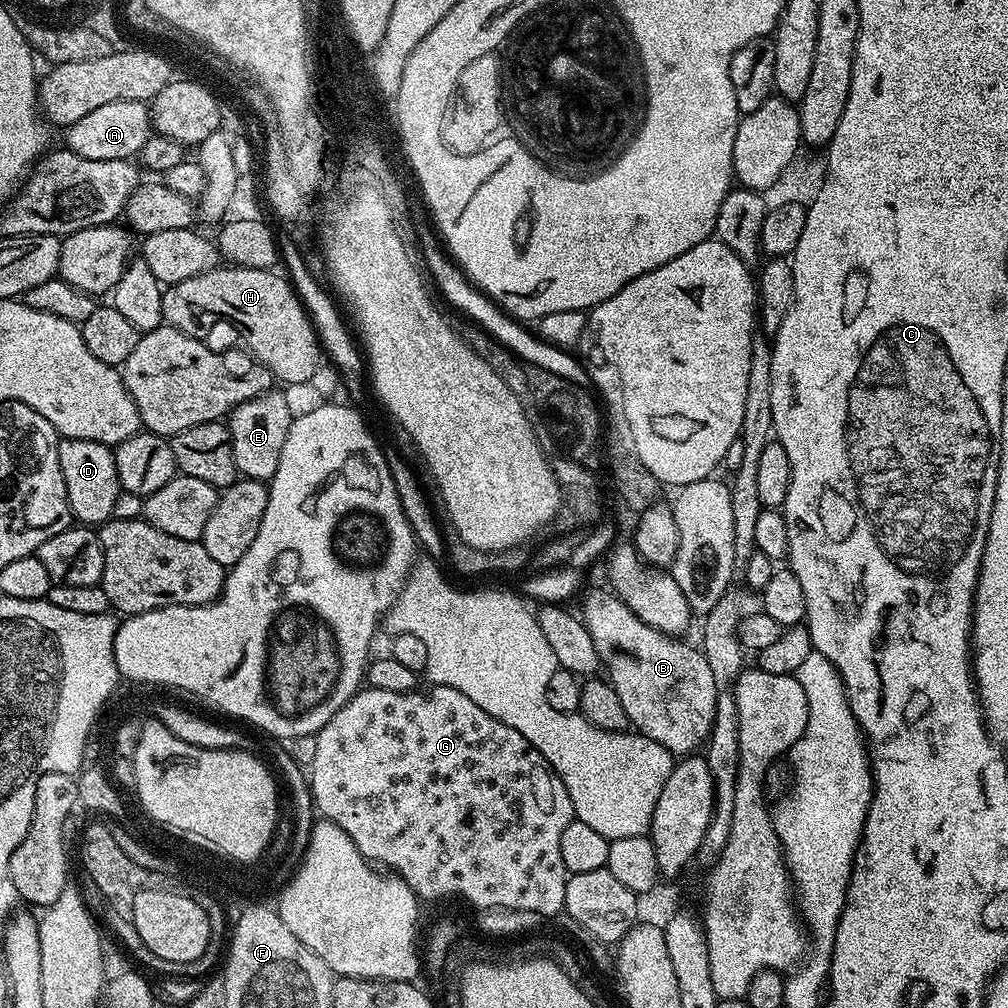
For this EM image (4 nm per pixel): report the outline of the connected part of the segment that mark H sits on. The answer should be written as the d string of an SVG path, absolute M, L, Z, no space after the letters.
M217 266L211 268L209 272L198 274L194 278L186 278L186 282L178 282L177 284L169 284L164 288L164 297L162 298L162 314L164 315L164 324L170 328L177 328L187 334L187 336L203 337L203 332L208 332L215 326L219 320L225 320L228 324L233 324L240 331L240 336L244 339L244 344L253 352L255 363L260 364L264 368L272 371L273 377L277 381L280 380L284 384L308 384L316 369L322 364L322 349L320 341L316 338L316 329L312 326L312 321L308 318L308 313L304 310L304 305L300 303L299 296L296 295L296 289L283 275L279 276L279 271L269 270L267 268L238 268L235 266Z

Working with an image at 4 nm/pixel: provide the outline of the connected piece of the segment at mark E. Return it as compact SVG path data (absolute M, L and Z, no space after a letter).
M269 390L242 402L226 417L228 432L232 436L234 466L241 477L268 482L278 470L278 458L282 458L282 446L288 441L294 412L288 409L287 398L276 391Z

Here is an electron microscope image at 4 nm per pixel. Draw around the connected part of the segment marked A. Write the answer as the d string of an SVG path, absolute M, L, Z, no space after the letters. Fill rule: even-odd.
M119 100L106 102L98 110L90 110L86 118L67 125L68 140L66 147L82 158L95 160L132 160L139 157L146 138L153 135L152 113L143 100Z

